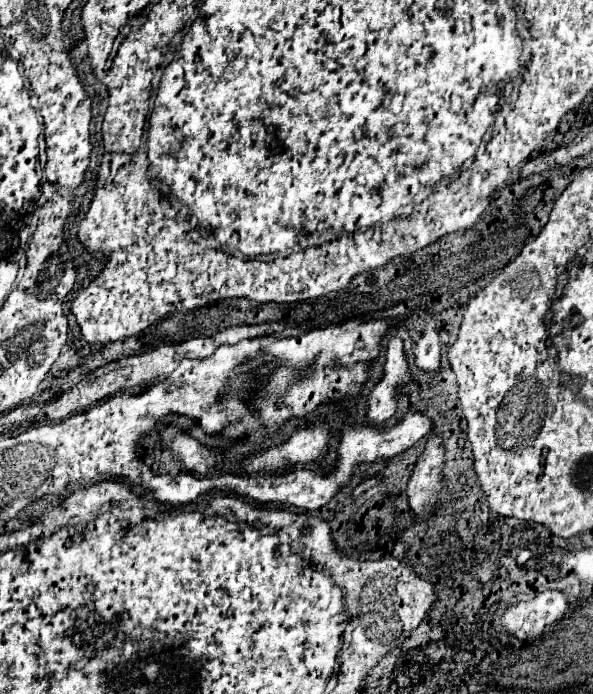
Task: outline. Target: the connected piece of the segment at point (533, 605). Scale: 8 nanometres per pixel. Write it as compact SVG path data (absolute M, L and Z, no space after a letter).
M546 590L530 602L516 602L502 616L502 626L518 640L532 640L544 632L544 628L568 610L566 596L558 590Z

